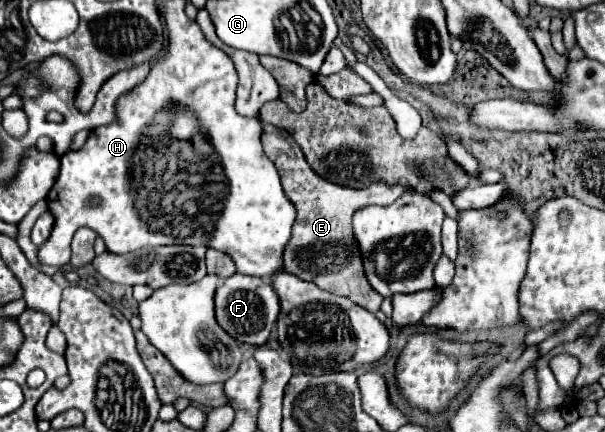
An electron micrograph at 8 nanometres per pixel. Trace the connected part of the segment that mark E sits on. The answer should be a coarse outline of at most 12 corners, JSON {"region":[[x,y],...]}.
{"region":[[287,130],[263,148],[297,208],[285,270],[379,312],[353,212],[409,188],[349,190],[311,170]]}

